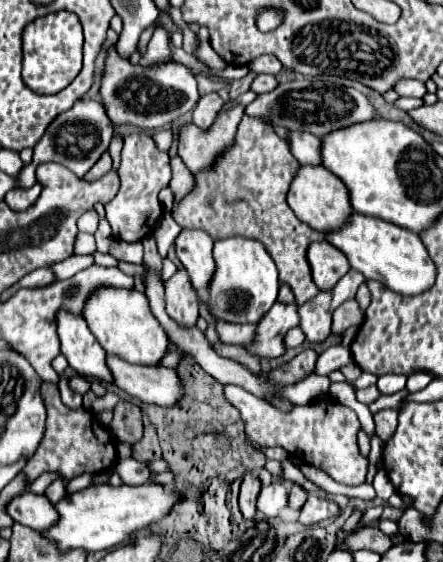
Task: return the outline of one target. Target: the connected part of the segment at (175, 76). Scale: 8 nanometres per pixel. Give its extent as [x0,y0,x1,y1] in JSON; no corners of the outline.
[100,44,200,130]

